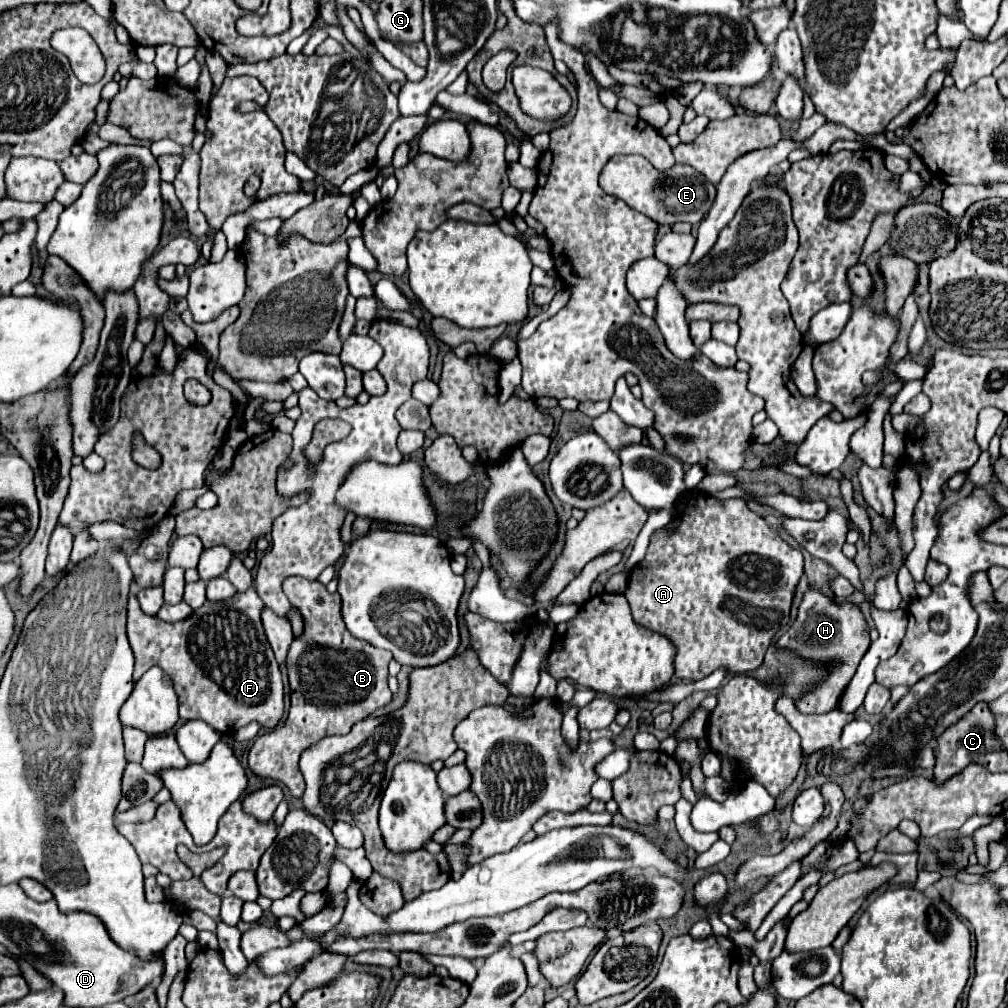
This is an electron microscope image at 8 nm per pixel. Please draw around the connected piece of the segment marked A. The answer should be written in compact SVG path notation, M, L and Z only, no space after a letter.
M691 492L687 494L681 504L677 506L677 512L681 516L681 524L679 528L673 532L673 536L665 536L661 530L657 530L651 536L651 544L647 550L647 556L643 558L643 562L639 566L635 566L635 570L631 572L629 578L629 586L625 592L627 602L631 604L631 612L637 624L649 628L649 630L659 630L659 634L663 634L665 638L669 638L677 650L675 654L675 676L681 680L701 680L705 676L709 676L711 672L725 668L727 674L741 674L741 672L751 672L755 670L761 662L763 656L771 644L771 638L775 636L775 632L779 628L783 628L789 622L789 608L791 608L791 600L793 600L793 592L795 586L803 574L803 556L799 550L795 550L793 546L789 546L777 530L773 530L759 514L755 514L753 510L749 510L749 506L743 500L727 500L727 504L719 504L715 498L705 496L705 494L697 494Z

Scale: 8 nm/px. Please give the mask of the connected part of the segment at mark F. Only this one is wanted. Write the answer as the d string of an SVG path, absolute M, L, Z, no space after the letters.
M249 588L223 602L207 600L185 620L169 624L145 614L131 592L127 636L135 654L133 680L137 682L151 666L163 668L175 684L179 716L203 720L219 734L237 732L253 720L265 728L275 728L283 716L283 680L263 632L261 608L263 600L255 588Z

